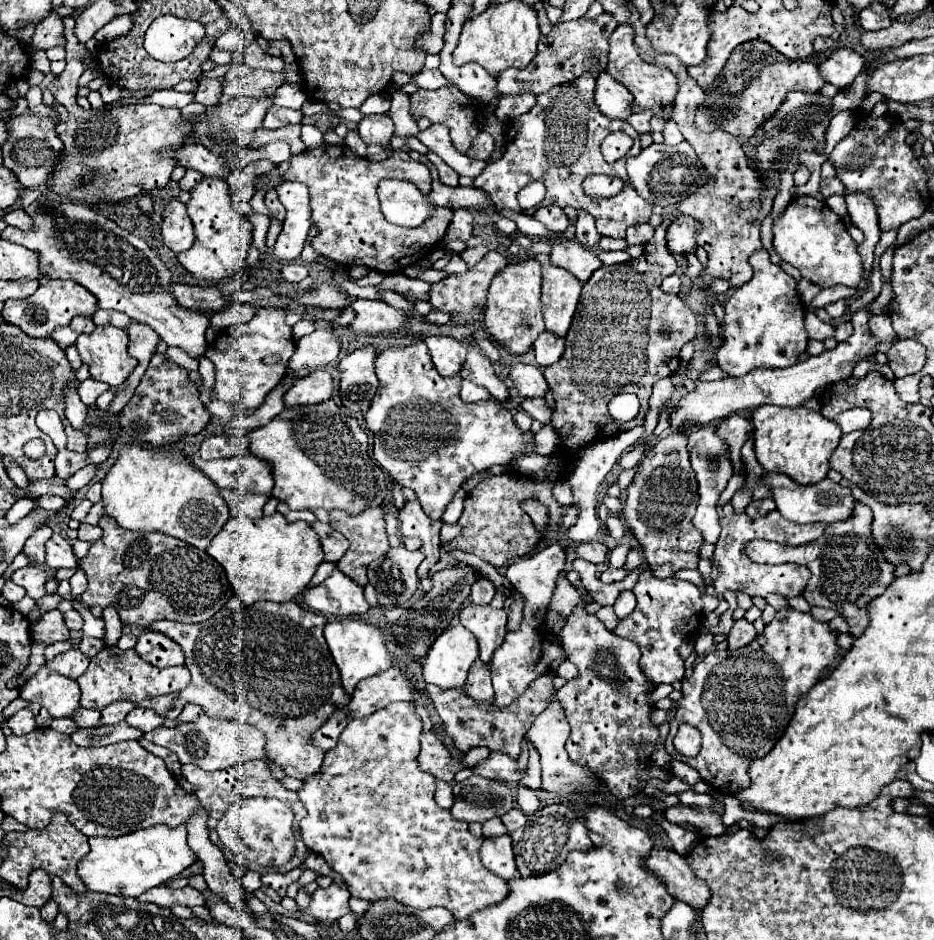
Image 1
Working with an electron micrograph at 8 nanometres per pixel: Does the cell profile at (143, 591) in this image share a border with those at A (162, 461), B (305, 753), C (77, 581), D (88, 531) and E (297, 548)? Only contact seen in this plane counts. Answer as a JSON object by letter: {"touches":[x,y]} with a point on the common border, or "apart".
{"A":{"touches":[153,531]},"B":{"touches":[185,622]},"C":{"touches":[86,579]},"D":{"touches":[102,534]},"E":{"touches":[223,570]}}

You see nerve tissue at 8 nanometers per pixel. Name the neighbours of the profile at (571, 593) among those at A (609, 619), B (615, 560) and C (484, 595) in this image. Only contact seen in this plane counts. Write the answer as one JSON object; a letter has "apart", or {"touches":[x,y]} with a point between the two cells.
{"A":"apart","B":"apart","C":"apart"}

